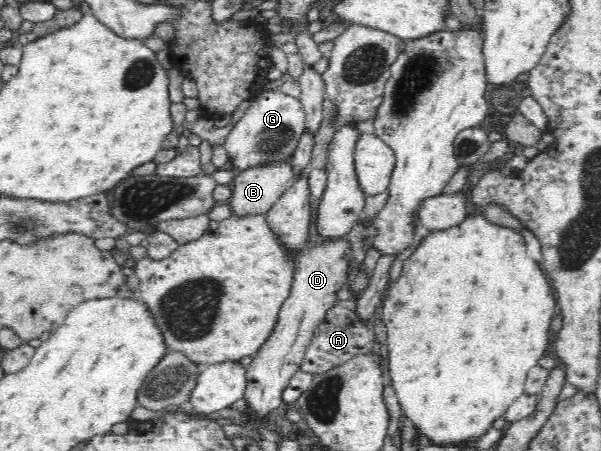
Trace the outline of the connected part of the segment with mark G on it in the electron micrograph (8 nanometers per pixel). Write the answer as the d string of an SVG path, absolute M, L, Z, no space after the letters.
M279 91L263 92L259 98L253 97L235 115L229 132L223 140L223 150L229 164L236 173L255 166L287 163L303 136L304 112L297 98Z

